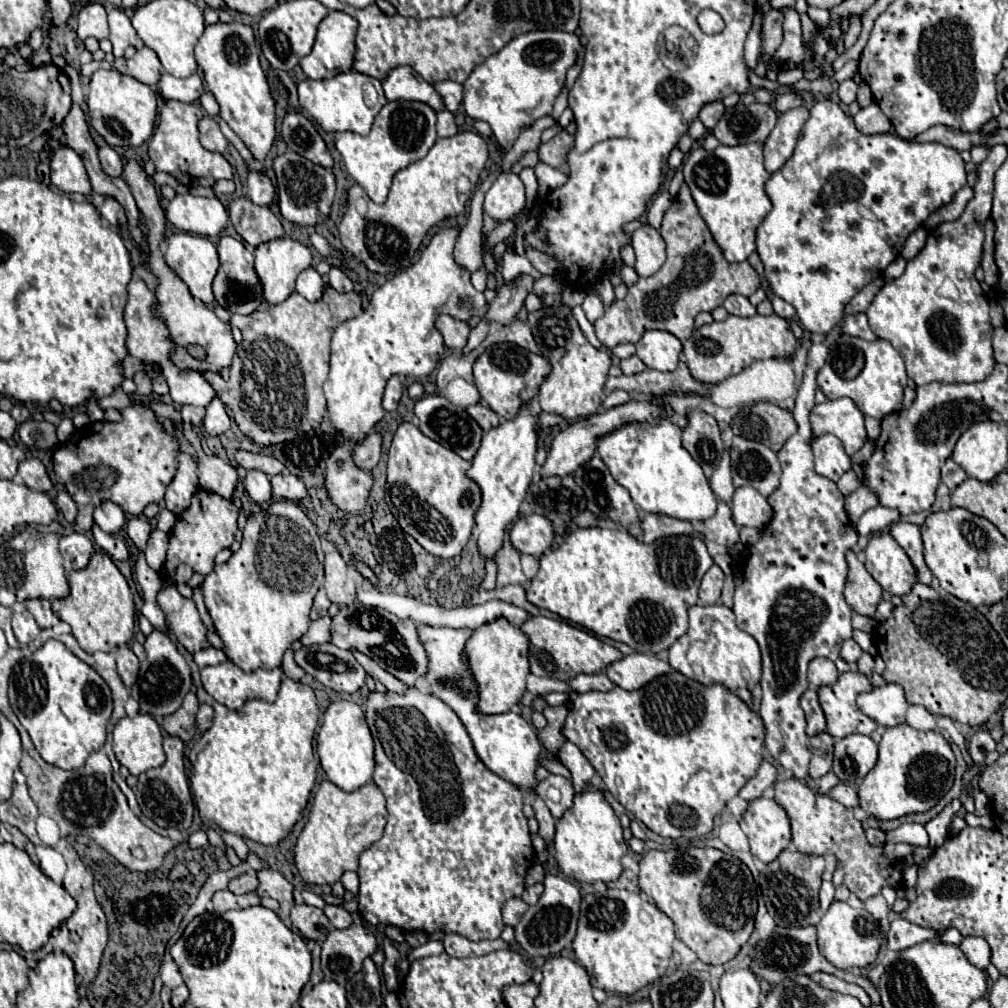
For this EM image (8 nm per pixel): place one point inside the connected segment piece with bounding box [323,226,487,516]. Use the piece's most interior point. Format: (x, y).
(396, 334)

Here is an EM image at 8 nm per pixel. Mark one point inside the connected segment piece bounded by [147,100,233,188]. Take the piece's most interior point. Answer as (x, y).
(174, 147)

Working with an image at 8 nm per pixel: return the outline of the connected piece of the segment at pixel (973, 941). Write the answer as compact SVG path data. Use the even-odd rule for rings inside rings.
M965 936L965 940L961 942L961 950L965 952L967 960L979 970L987 970L987 966L991 964L991 948L979 936Z

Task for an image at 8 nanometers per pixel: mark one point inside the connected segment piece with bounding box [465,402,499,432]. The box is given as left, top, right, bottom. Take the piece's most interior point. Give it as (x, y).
(483, 415)

